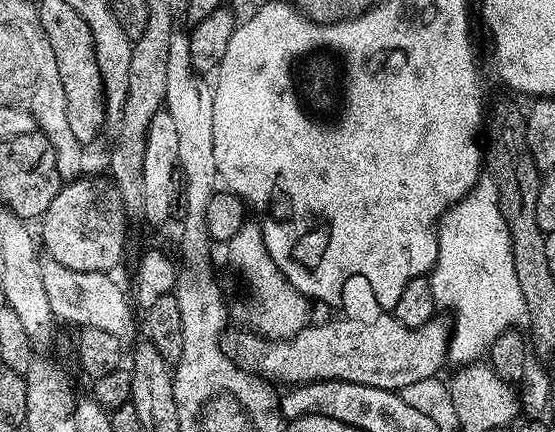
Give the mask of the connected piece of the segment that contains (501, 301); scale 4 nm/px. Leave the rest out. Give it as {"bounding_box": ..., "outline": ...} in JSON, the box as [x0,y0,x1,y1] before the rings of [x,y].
{"bounding_box":[430,175,526,366],"outline":[[[481,175],[474,187],[444,213],[444,217],[438,221],[436,237],[438,258],[430,273],[433,302],[441,309],[449,308],[452,311],[448,360],[456,363],[456,366],[463,366],[479,361],[503,332],[515,329],[516,323],[523,321],[526,316],[518,274],[514,274],[512,243],[506,218],[502,218],[491,176]]]}

